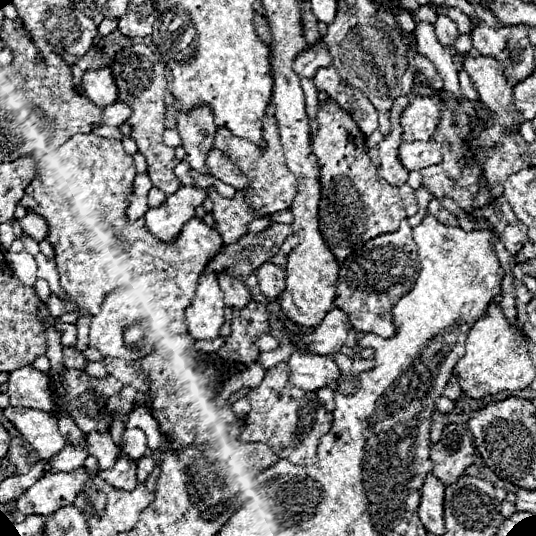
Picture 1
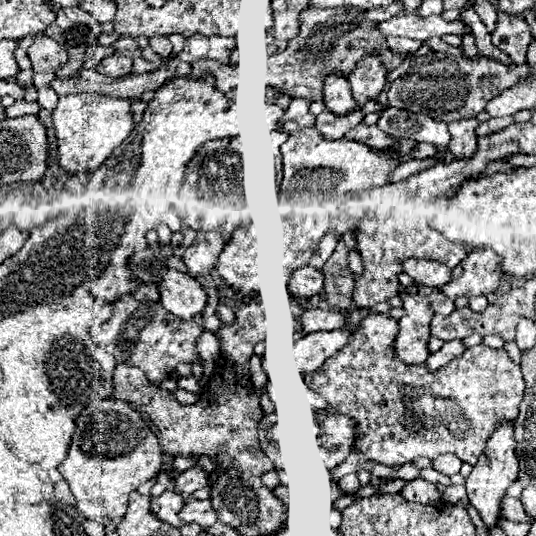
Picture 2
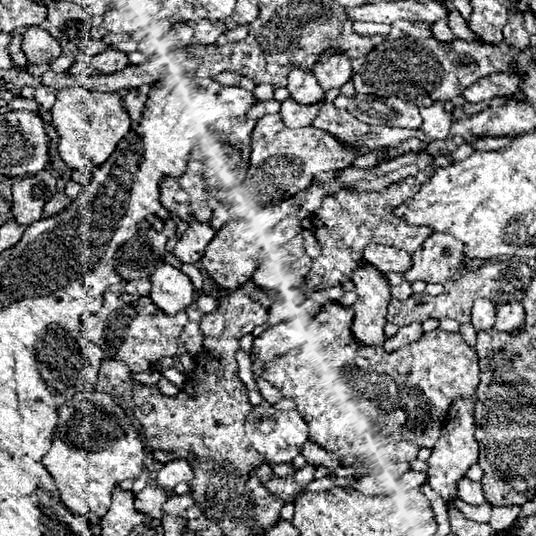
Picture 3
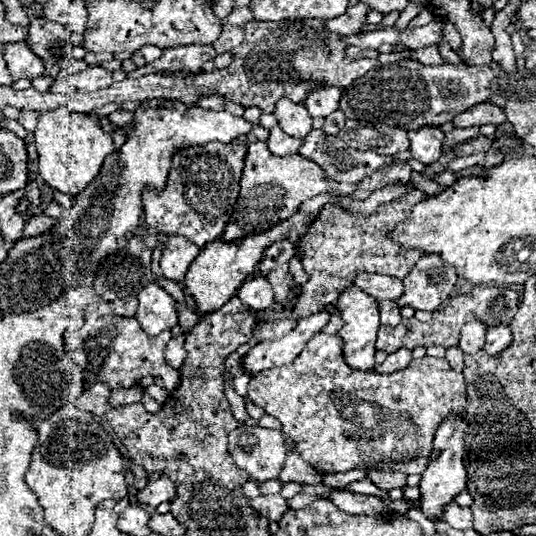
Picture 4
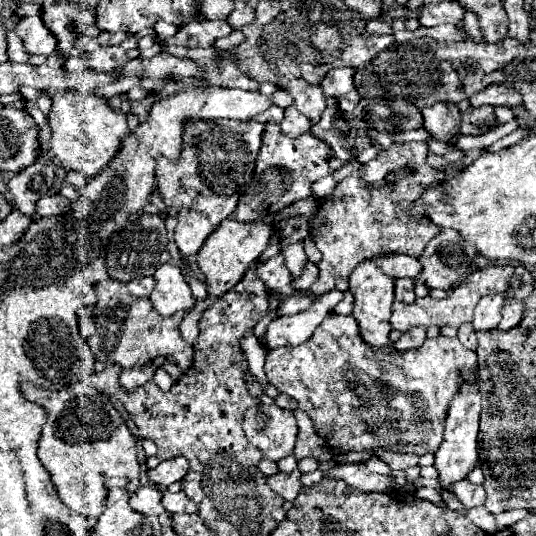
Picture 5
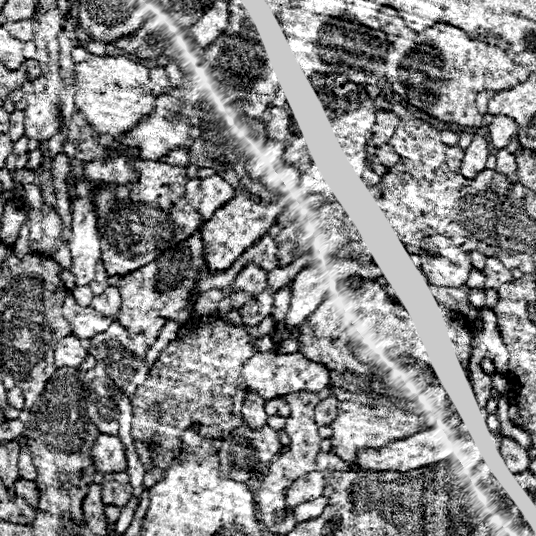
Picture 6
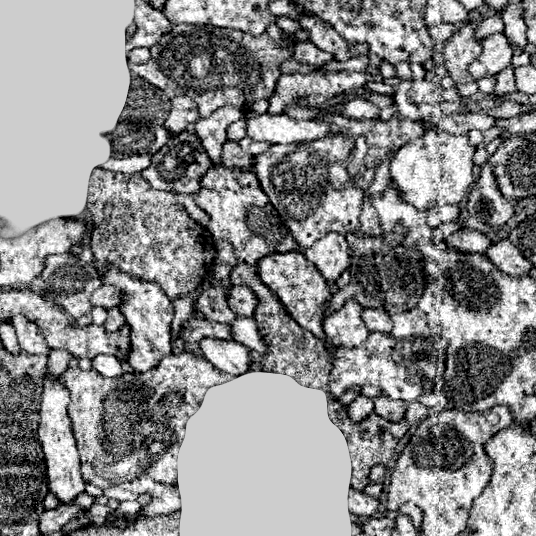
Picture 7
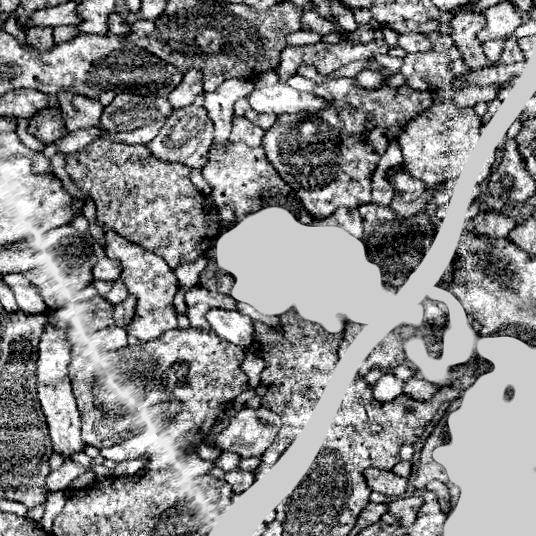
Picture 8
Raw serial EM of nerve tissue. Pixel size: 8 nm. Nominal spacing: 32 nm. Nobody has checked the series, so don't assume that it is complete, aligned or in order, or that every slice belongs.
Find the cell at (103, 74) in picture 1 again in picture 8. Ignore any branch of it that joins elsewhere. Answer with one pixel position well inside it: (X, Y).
(4, 296)

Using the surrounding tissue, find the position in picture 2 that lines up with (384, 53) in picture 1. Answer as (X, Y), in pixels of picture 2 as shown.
(435, 74)

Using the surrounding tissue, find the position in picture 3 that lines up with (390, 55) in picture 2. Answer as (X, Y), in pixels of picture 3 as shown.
(355, 41)

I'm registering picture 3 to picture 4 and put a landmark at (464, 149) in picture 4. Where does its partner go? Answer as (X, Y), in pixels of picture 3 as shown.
(475, 123)

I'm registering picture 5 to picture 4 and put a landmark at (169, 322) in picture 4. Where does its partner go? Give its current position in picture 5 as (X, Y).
(183, 300)

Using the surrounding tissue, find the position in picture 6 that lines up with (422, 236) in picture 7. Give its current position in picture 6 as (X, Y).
(185, 100)

